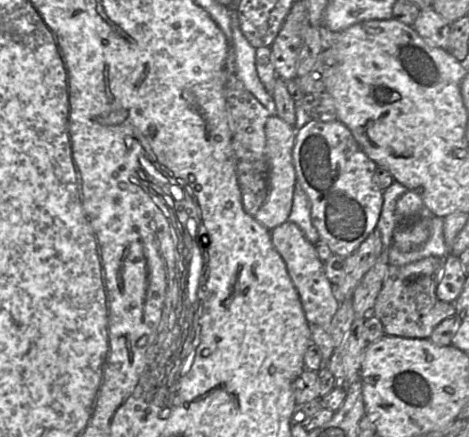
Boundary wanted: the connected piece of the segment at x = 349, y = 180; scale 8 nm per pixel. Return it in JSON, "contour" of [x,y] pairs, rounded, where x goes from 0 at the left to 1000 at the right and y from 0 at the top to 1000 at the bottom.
{"contour":[[[663,272],[657,281],[652,281],[640,297],[633,300],[629,309],[623,364],[631,394],[631,412],[638,416],[642,430],[659,458],[663,506],[676,526],[682,547],[697,556],[710,581],[733,590],[742,588],[768,563],[768,558],[787,540],[787,535],[800,526],[808,503],[817,469],[817,437],[802,423],[795,405],[797,394],[806,380],[774,348],[765,330],[755,318],[748,300],[723,275],[708,279],[684,279],[672,272]]]}

